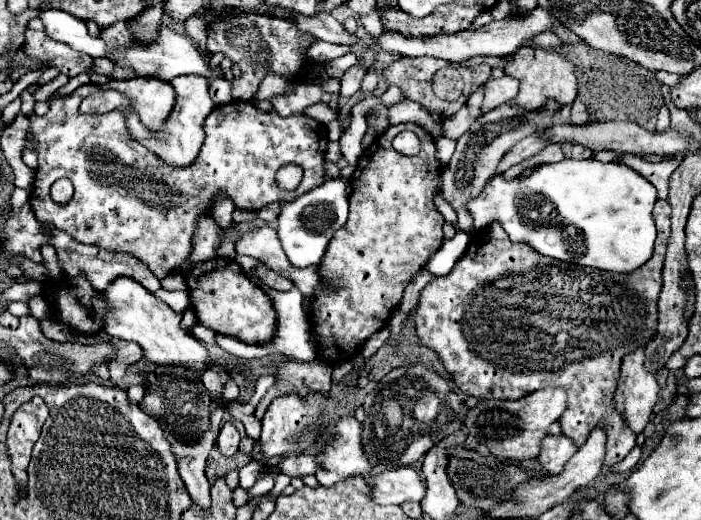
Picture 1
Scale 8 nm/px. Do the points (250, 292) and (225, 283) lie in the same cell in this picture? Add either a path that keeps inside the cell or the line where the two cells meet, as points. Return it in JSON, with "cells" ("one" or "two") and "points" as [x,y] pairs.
{"cells":"one","points":[[232,289]]}

